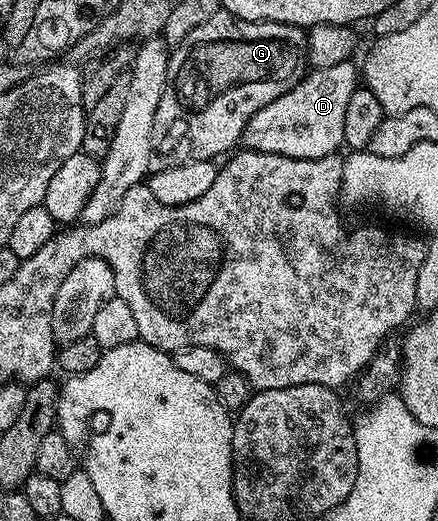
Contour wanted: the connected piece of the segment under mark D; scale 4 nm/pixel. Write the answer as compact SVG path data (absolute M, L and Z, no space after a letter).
M355 62L330 65L326 69L312 69L282 97L270 101L250 121L244 130L243 146L250 151L278 153L295 159L317 159L337 154L344 142L346 104L350 93L358 86L358 67Z

